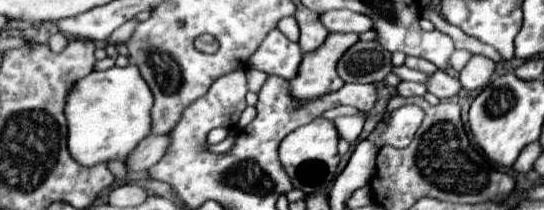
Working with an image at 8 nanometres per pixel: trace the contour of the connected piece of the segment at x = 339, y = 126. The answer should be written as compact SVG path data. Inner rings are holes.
M354 114L354 116L340 116L334 120L334 126L340 134L342 140L354 144L362 132L364 126L364 114Z

